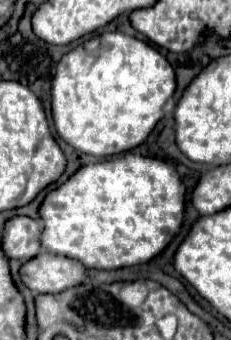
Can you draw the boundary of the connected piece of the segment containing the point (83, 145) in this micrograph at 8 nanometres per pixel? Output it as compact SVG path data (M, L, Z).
M103 32L63 54L51 80L51 112L57 134L75 150L111 156L139 146L163 116L163 104L175 92L175 72L153 46L123 32Z

